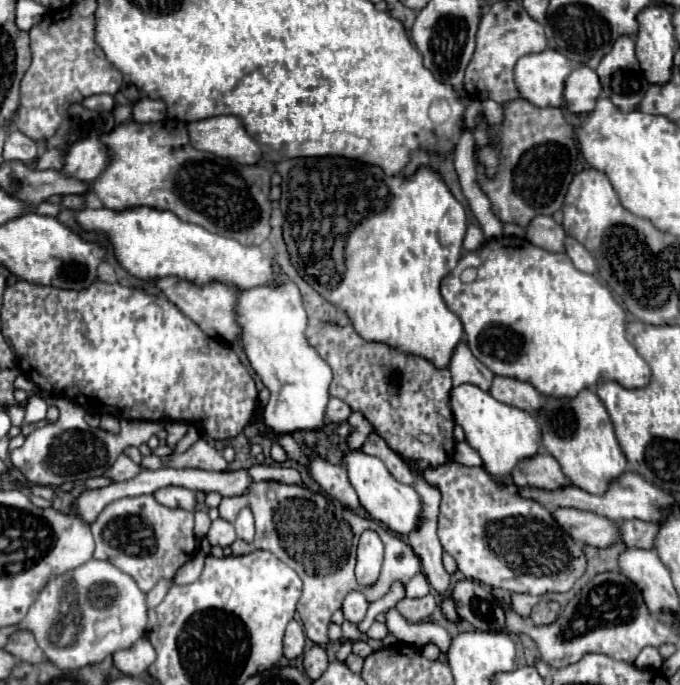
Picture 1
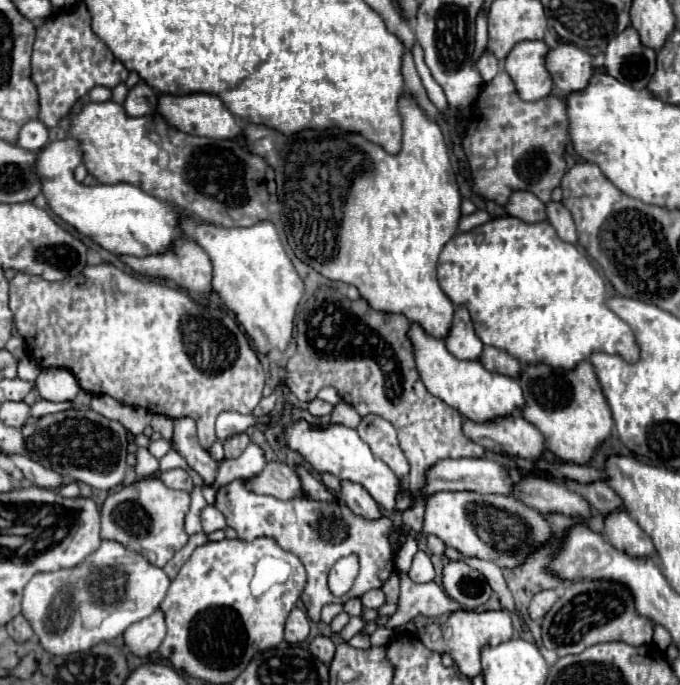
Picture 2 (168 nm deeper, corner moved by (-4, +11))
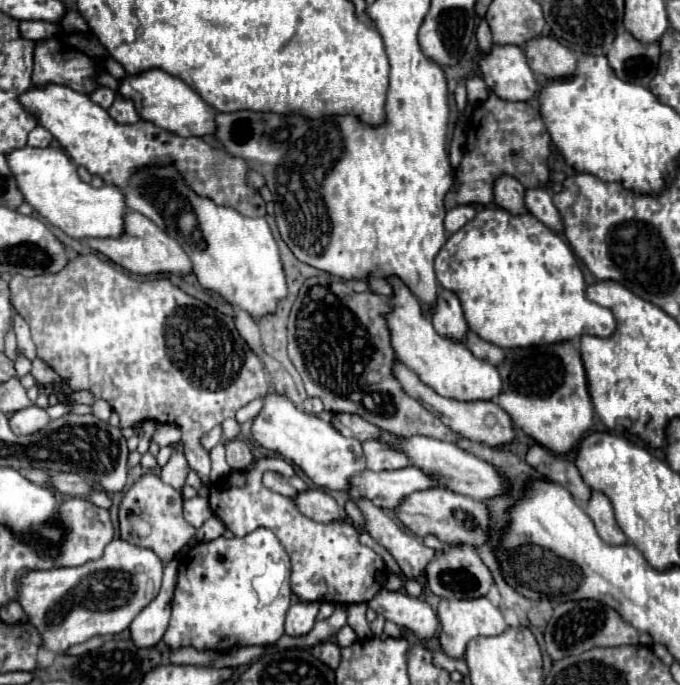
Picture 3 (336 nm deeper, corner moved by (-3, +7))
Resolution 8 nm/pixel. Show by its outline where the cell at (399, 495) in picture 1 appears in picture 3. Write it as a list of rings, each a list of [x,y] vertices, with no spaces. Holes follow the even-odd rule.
[[[267,393],[265,403],[251,425],[253,439],[269,451],[279,453],[287,461],[293,461],[303,469],[303,473],[317,485],[325,489],[345,491],[349,487],[349,477],[365,469],[365,455],[361,443],[353,437],[343,437],[337,433],[327,419],[303,413],[289,397],[281,393]]]

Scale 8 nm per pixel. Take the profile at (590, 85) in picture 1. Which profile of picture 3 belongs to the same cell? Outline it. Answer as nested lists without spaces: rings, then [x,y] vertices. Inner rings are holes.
[[[531,37],[523,45],[523,53],[527,57],[529,67],[545,79],[567,77],[577,67],[575,55],[553,37]]]

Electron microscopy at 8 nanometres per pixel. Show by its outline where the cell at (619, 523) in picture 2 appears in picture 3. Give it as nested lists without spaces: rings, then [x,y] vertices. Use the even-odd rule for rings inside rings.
[[[591,491],[591,497],[587,501],[587,515],[591,517],[599,537],[609,543],[609,545],[623,545],[627,539],[621,533],[615,515],[613,515],[613,505],[611,501],[601,493],[601,491]]]

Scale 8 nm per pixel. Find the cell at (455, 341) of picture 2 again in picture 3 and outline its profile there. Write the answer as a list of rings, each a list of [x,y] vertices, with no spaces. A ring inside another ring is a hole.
[[[439,287],[437,303],[431,311],[431,321],[437,333],[451,337],[451,339],[465,339],[467,333],[467,321],[463,317],[463,309],[455,293]]]

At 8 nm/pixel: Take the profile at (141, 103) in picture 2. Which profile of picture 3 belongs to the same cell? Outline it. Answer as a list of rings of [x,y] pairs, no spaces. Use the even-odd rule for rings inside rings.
[[[117,97],[115,103],[109,107],[109,115],[117,121],[117,123],[137,123],[141,117],[135,111],[135,105],[123,97]]]

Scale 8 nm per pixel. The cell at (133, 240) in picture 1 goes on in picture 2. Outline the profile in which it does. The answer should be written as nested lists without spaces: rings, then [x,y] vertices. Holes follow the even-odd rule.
[[[72,137],[54,141],[38,153],[38,175],[42,177],[42,193],[50,209],[72,225],[78,233],[94,239],[100,247],[114,255],[160,255],[172,249],[176,239],[186,239],[182,223],[188,219],[178,207],[148,195],[134,185],[96,184],[87,186],[74,179],[74,170],[82,163],[80,143]]]

